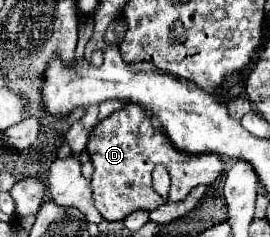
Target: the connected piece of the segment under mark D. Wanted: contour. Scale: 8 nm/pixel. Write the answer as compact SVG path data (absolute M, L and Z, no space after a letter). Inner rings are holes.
M125 105L123 109L111 113L107 119L99 121L89 135L87 153L95 167L91 179L93 201L97 211L107 221L121 221L139 209L153 211L165 203L183 201L193 187L211 185L217 181L225 167L219 155L187 155L175 149L163 131L153 129L147 113L139 109L139 105ZM157 165L163 165L171 175L171 189L167 197L157 195L151 185L151 173Z

